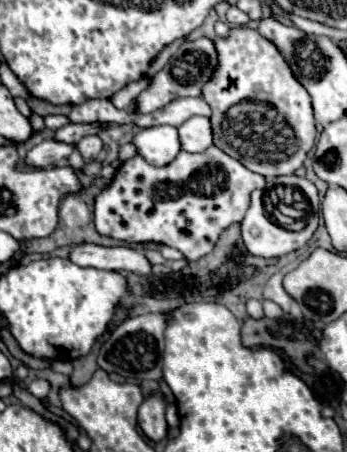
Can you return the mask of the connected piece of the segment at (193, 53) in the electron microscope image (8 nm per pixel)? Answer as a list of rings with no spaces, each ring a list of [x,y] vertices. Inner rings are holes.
[[[199,38],[199,40],[185,40],[179,50],[171,56],[171,60],[153,76],[147,90],[139,94],[139,112],[149,114],[155,112],[169,102],[185,96],[201,96],[203,84],[207,84],[213,78],[213,72],[217,70],[217,50],[213,40]]]

